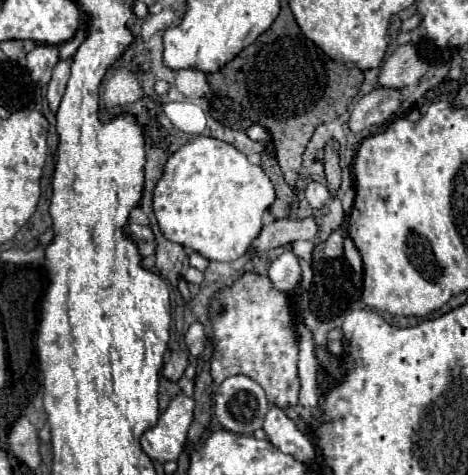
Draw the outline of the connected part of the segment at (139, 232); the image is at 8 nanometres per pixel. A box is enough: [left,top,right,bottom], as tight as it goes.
[123,224,155,256]

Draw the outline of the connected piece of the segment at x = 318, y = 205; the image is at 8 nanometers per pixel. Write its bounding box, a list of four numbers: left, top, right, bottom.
[305,180,329,210]

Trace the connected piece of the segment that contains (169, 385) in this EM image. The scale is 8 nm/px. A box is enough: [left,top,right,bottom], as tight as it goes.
[159,378,181,412]

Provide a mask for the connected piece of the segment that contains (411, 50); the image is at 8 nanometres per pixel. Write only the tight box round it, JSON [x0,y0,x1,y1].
[379,44,431,88]

